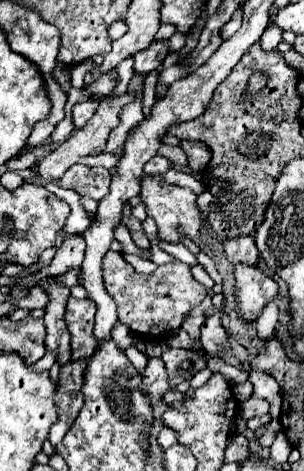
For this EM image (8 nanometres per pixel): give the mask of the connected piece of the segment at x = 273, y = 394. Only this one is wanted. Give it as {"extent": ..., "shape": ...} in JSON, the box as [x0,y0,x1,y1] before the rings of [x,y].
{"extent":[248,370,282,418],"shape":[[[252,370],[248,380],[254,384],[254,396],[268,400],[268,402],[272,404],[272,410],[270,410],[272,418],[278,418],[278,416],[280,416],[282,396],[280,396],[280,386],[278,386],[278,382],[274,380],[274,376],[272,376],[270,372]]]}

